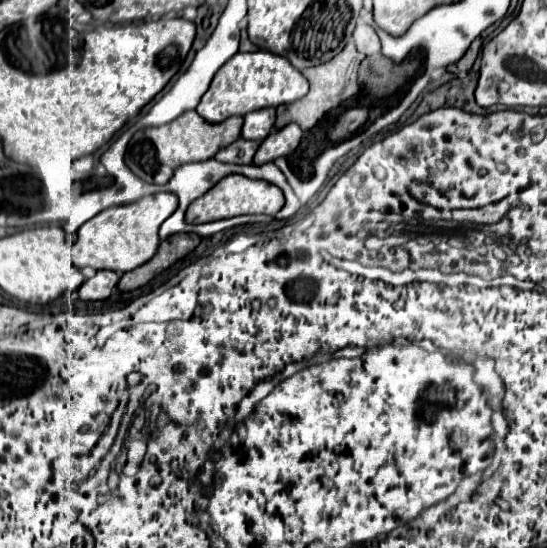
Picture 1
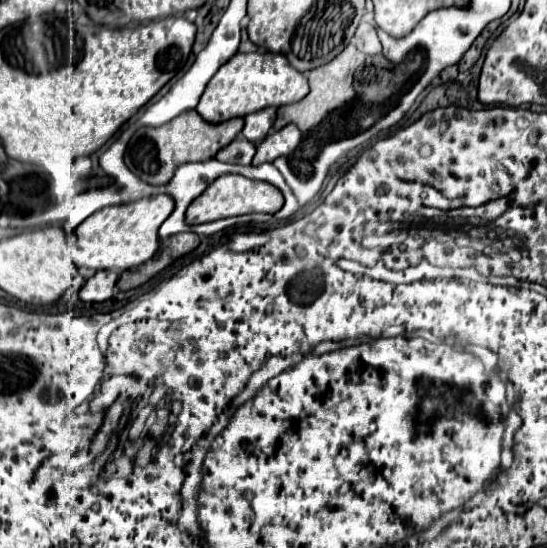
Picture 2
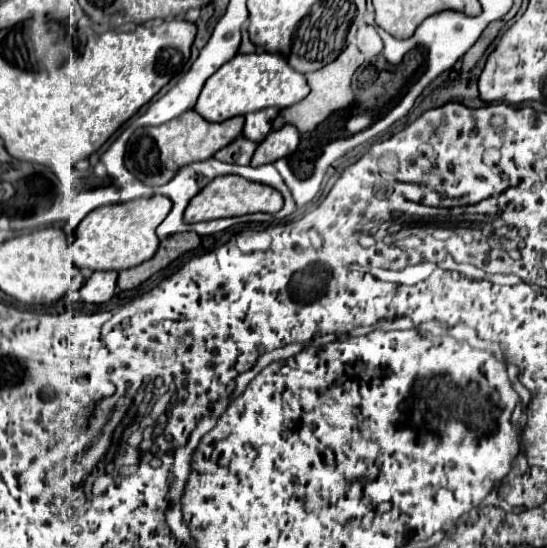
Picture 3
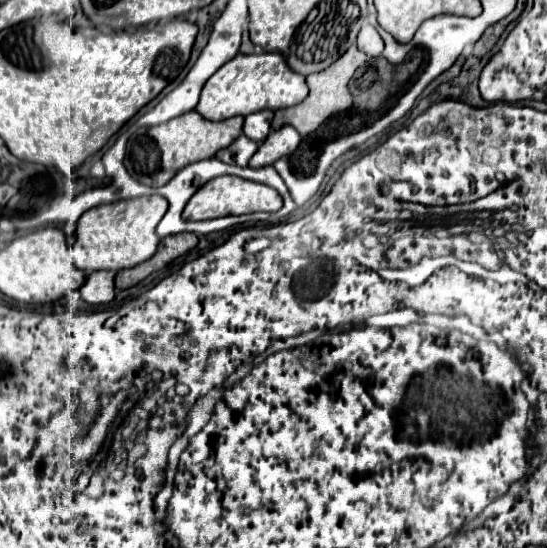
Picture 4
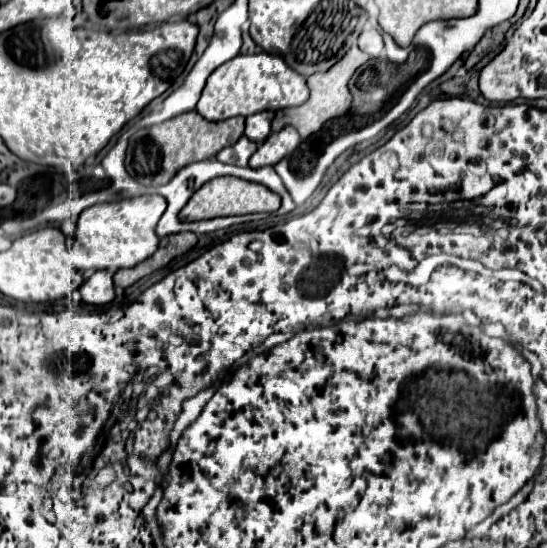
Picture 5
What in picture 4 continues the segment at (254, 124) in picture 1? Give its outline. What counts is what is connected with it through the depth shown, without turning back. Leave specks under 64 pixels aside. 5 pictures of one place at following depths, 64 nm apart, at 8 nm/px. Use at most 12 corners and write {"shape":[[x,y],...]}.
{"shape":[[272,110],[248,114],[244,134],[262,142],[270,132]]}

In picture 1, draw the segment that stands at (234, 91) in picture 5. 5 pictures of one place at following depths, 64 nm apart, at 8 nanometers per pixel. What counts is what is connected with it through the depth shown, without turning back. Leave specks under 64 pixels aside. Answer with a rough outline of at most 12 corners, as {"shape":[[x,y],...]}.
{"shape":[[238,52],[196,112],[208,122],[296,102],[308,80],[286,58]]}

